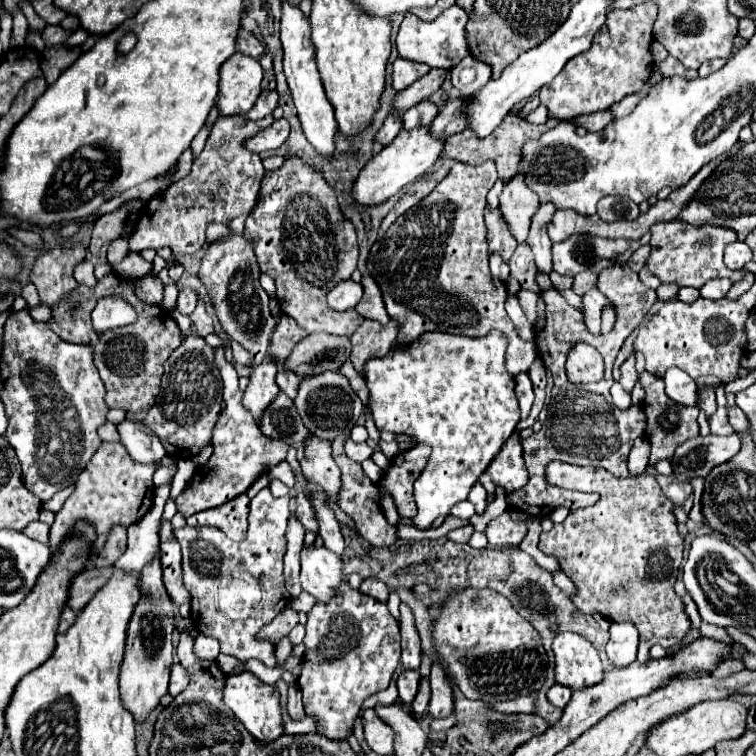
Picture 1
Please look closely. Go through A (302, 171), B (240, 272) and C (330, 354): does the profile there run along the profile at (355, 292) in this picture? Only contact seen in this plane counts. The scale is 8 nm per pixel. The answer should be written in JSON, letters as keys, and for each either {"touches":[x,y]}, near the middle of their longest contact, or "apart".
{"A":{"touches":[327,303]},"B":"apart","C":"apart"}

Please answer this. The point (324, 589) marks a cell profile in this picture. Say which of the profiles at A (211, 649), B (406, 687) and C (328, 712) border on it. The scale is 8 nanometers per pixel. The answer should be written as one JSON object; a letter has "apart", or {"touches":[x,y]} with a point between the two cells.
{"A":"apart","B":"apart","C":{"touches":[333,595]}}

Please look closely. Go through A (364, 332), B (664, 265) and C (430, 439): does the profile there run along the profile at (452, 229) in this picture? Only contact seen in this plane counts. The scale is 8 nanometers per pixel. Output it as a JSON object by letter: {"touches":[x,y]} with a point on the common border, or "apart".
{"A":{"touches":[398,328]},"B":"apart","C":{"touches":[472,337]}}

